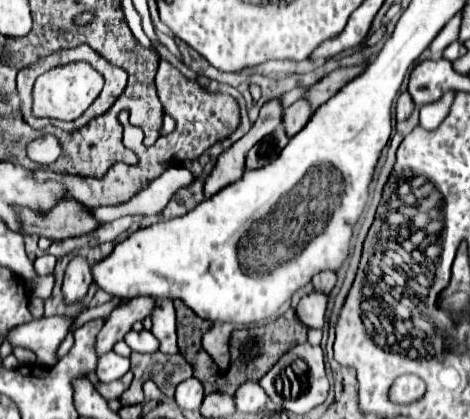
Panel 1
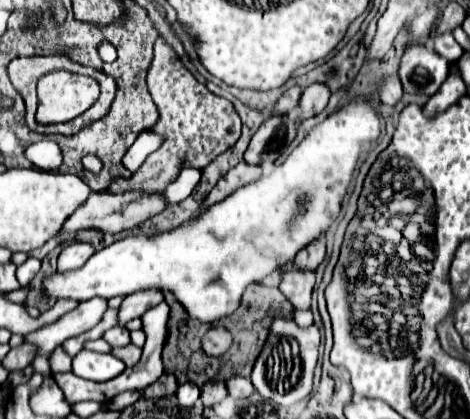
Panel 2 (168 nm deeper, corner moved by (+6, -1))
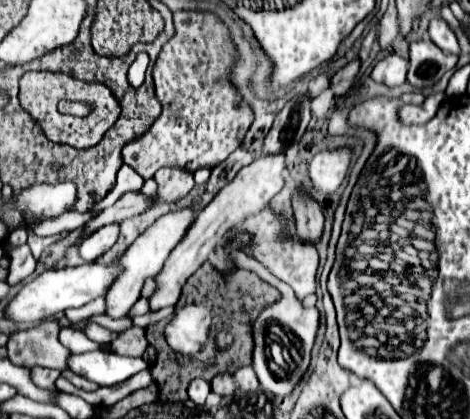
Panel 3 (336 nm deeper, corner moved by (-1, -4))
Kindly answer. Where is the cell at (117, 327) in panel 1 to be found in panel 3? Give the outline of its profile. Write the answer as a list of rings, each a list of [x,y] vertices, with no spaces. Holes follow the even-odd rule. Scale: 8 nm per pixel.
[[[285,153],[263,155],[263,157],[255,159],[251,165],[243,167],[237,173],[237,177],[231,183],[227,183],[205,209],[201,209],[197,213],[197,217],[195,217],[193,225],[189,227],[187,235],[173,249],[173,253],[167,259],[167,265],[161,269],[159,277],[155,277],[157,279],[157,289],[149,297],[151,311],[157,311],[157,309],[163,309],[167,305],[175,305],[177,303],[177,299],[181,295],[181,287],[185,285],[185,281],[211,257],[213,249],[223,243],[223,239],[229,233],[229,229],[239,225],[247,217],[259,213],[283,189],[283,183],[285,183],[283,181],[283,171],[285,171]]]

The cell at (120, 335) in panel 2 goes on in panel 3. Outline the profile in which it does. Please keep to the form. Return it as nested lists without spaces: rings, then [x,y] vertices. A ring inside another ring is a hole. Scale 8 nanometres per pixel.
[[[85,323],[83,325],[83,333],[91,341],[97,341],[97,343],[111,343],[117,337],[117,333],[111,333],[109,329],[105,329],[105,327],[97,325],[97,323]]]

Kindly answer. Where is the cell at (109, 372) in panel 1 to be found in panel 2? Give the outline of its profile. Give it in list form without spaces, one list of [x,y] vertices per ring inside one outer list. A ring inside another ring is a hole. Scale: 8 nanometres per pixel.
[[[82,350],[74,360],[72,360],[72,372],[80,378],[94,380],[94,382],[106,382],[116,378],[124,370],[124,362],[118,360],[112,354],[98,354],[98,352],[88,352]]]

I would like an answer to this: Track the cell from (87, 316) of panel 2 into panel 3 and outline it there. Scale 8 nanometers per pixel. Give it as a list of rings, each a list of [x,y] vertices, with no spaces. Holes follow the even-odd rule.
[[[181,209],[181,211],[171,211],[171,213],[167,213],[167,215],[163,215],[163,217],[159,217],[145,233],[141,233],[135,241],[133,241],[133,245],[125,251],[125,255],[121,257],[121,273],[119,273],[119,277],[115,279],[115,283],[113,283],[113,287],[109,289],[109,293],[107,293],[107,315],[111,315],[111,317],[127,317],[127,313],[131,311],[131,307],[137,303],[137,299],[141,297],[141,289],[143,289],[143,283],[149,279],[149,277],[155,277],[161,269],[163,269],[163,265],[165,265],[165,261],[167,261],[167,257],[169,257],[169,253],[175,249],[175,245],[185,237],[185,233],[187,233],[187,229],[191,227],[191,223],[193,223],[193,219],[195,219],[195,213],[193,213],[193,209]]]

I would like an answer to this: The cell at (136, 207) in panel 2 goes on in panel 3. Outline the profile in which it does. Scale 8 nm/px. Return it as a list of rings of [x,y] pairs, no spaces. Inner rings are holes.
[[[163,167],[155,173],[157,179],[157,205],[167,203],[167,201],[177,201],[181,199],[187,191],[193,189],[193,173],[181,167]]]

